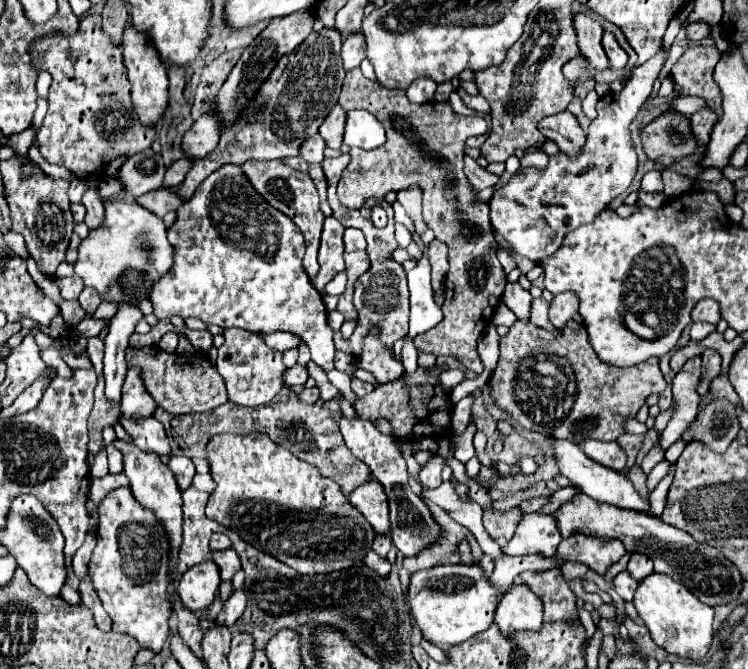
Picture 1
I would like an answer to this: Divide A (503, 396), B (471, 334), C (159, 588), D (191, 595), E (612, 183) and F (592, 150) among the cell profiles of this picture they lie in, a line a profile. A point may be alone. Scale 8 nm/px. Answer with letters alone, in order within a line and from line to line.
A
B
C
D
E F

